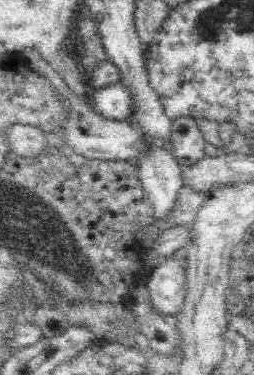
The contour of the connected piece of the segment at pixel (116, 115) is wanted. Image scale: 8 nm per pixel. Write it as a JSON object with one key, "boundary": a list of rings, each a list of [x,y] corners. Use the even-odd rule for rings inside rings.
{"boundary":[[[120,82],[91,93],[91,109],[107,119],[125,121],[133,114],[133,98]]]}

